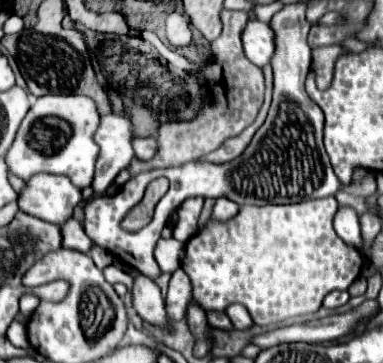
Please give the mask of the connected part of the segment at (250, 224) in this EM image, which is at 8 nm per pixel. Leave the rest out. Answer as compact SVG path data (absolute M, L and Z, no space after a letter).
M294 203L294 205L264 205L264 207L240 207L236 219L232 217L230 221L224 221L224 223L208 223L206 229L202 229L200 233L196 233L188 243L186 243L186 249L188 249L188 257L184 255L182 259L182 269L188 273L190 281L192 281L192 293L194 293L194 299L206 309L206 311L220 311L224 313L228 305L234 305L234 303L240 303L248 309L248 313L252 315L254 323L256 325L274 325L274 323L280 323L284 319L290 319L290 317L298 317L298 315L308 315L308 313L316 313L322 305L322 299L326 293L334 291L334 289L348 289L352 285L352 281L360 275L360 269L362 269L362 255L358 249L354 247L348 247L334 231L334 215L336 213L312 213L310 211L310 203Z

